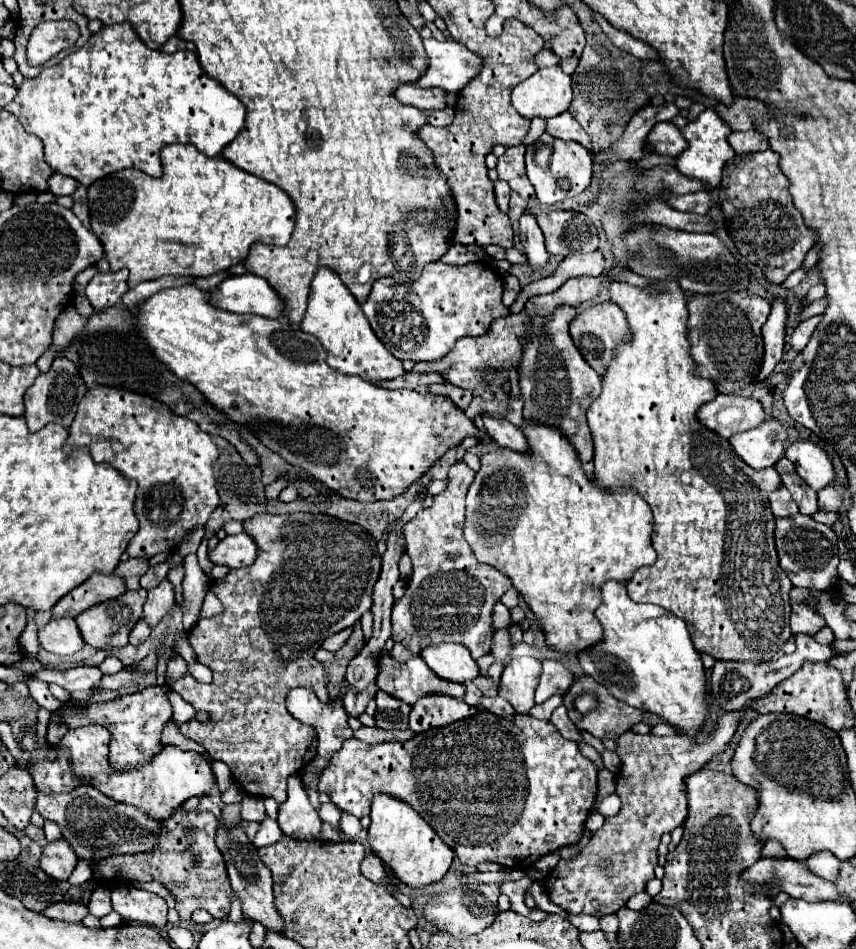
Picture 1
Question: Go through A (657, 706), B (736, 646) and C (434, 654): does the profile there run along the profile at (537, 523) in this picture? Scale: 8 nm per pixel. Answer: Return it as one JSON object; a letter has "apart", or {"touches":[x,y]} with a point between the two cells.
{"A":{"touches":[597,617]},"B":{"touches":[652,522]},"C":"apart"}

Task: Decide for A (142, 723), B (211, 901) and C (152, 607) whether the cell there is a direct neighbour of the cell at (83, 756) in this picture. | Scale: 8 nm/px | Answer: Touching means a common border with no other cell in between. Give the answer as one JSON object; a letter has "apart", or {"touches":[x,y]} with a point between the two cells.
{"A":{"touches":[108,748]},"B":{"touches":[172,815]},"C":"apart"}

